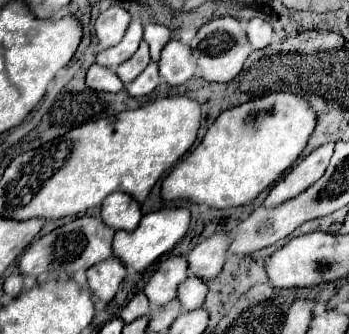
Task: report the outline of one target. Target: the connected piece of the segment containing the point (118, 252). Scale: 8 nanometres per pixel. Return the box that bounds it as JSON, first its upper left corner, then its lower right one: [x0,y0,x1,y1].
[113,209,189,271]

